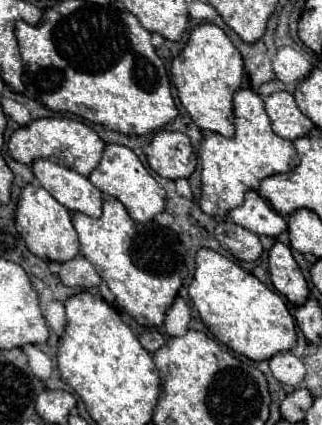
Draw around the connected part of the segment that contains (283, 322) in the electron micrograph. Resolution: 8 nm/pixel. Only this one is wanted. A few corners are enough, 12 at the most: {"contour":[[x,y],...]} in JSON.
{"contour":[[201,249],[189,297],[251,361],[297,345],[275,291]]}

